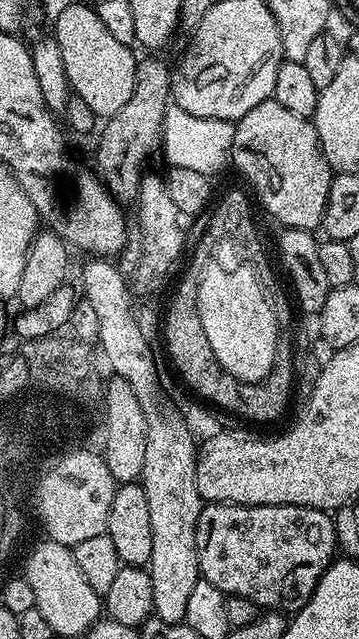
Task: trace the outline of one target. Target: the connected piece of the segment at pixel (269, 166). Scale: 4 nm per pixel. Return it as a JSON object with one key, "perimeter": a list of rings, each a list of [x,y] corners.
{"perimeter":[[[273,98],[254,106],[250,114],[235,121],[234,127],[231,167],[248,179],[261,206],[284,228],[319,229],[334,171],[324,157],[313,121],[286,110]]]}

